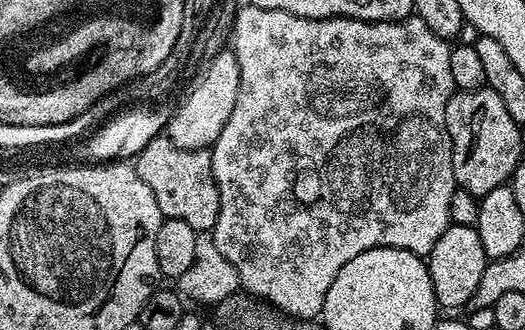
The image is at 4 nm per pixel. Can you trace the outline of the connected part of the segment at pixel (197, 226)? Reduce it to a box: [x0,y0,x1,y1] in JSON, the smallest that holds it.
[132,135,220,233]

